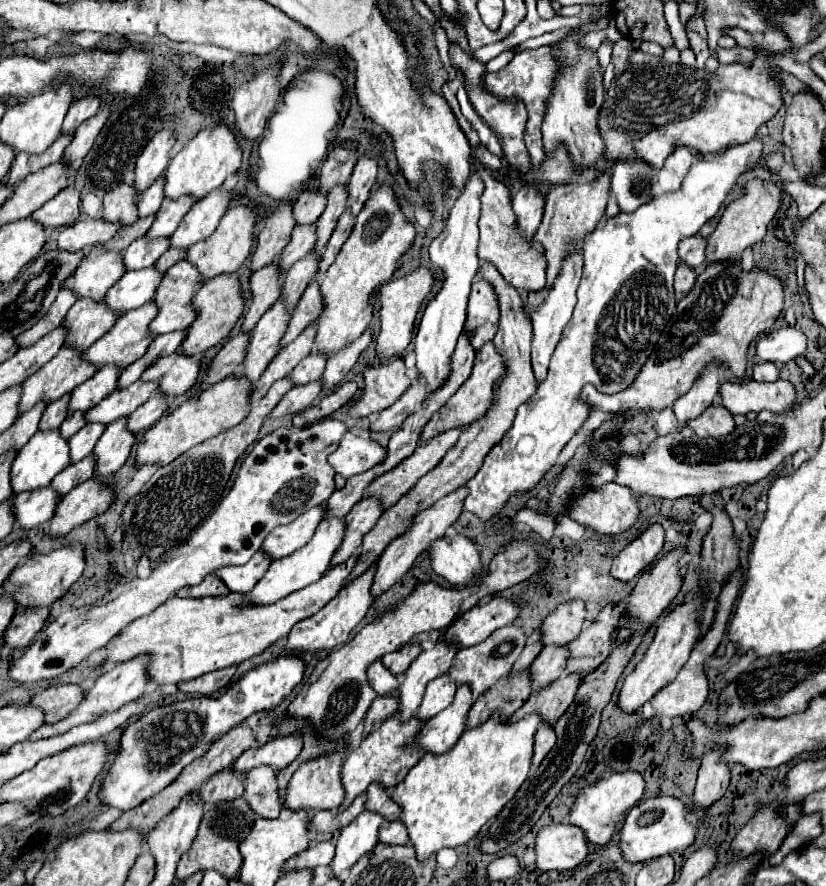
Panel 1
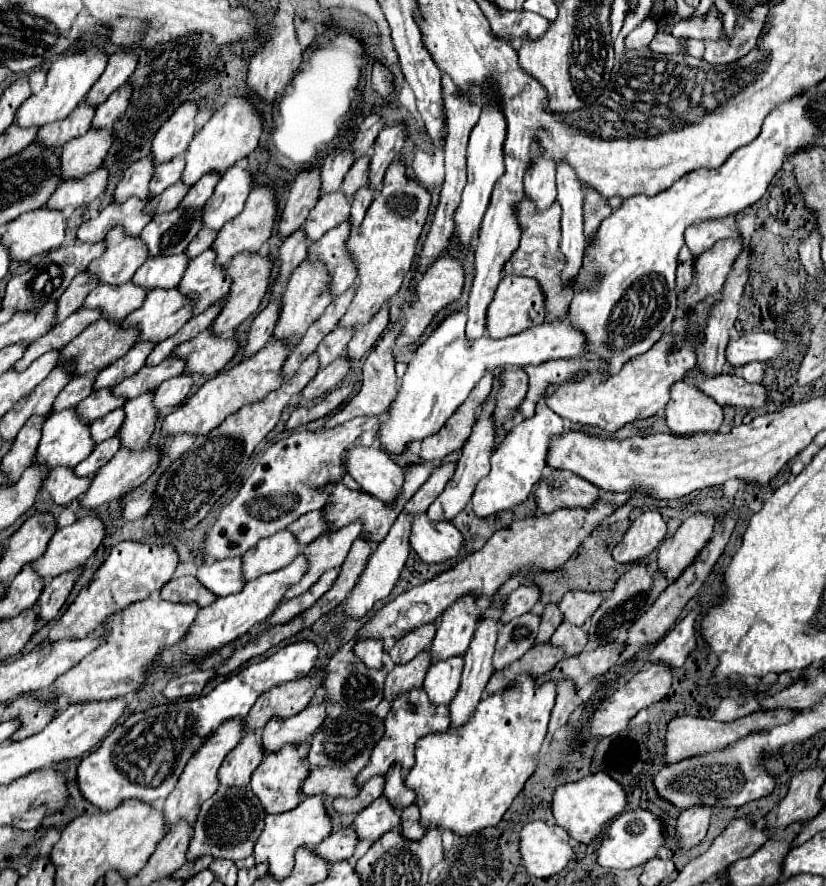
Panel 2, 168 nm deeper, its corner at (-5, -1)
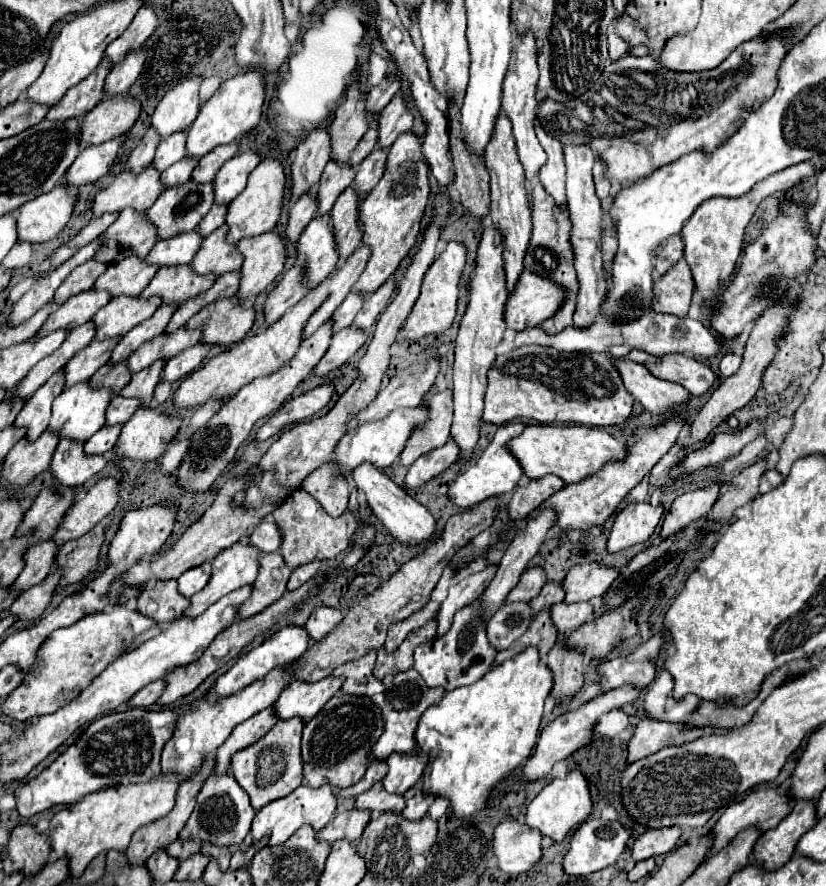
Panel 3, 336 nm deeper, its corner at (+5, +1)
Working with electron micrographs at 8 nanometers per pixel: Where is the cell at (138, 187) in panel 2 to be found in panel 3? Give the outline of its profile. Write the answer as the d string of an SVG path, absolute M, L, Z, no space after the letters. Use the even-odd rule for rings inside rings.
M149 127L147 133L141 137L139 145L131 151L129 161L127 161L127 169L135 171L135 169L143 169L143 165L149 165L155 157L155 149L157 149L159 141L161 141L159 133L153 127Z

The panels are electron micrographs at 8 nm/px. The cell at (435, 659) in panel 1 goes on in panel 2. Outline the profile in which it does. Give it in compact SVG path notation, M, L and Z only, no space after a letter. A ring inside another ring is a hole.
M461 599L441 615L441 623L437 625L437 635L429 647L431 663L439 663L441 659L451 659L455 655L465 655L473 633L477 629L477 619L481 609L475 599Z

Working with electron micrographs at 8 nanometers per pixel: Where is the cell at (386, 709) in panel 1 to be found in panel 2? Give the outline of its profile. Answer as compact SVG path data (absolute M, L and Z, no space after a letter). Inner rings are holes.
M423 651L421 655L417 655L413 661L405 665L395 665L385 679L385 689L383 689L385 701L391 703L395 701L395 697L415 689L419 681L425 679L427 669L429 669L429 651Z

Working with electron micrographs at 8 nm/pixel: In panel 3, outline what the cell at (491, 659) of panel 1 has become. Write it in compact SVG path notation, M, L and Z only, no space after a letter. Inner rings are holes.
M503 603L487 623L489 641L495 645L497 651L503 651L527 631L529 623L529 603Z

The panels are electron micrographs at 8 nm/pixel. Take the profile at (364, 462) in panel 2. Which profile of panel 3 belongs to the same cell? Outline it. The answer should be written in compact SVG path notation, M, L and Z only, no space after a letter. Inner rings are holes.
M363 463L363 465L359 465L359 469L355 469L353 481L357 483L359 489L365 491L367 501L373 509L373 515L391 531L391 535L395 539L399 539L405 545L417 545L433 535L433 531L435 531L433 515L423 505L413 501L413 497L409 497L401 487L397 487L381 469L375 469L373 465Z

